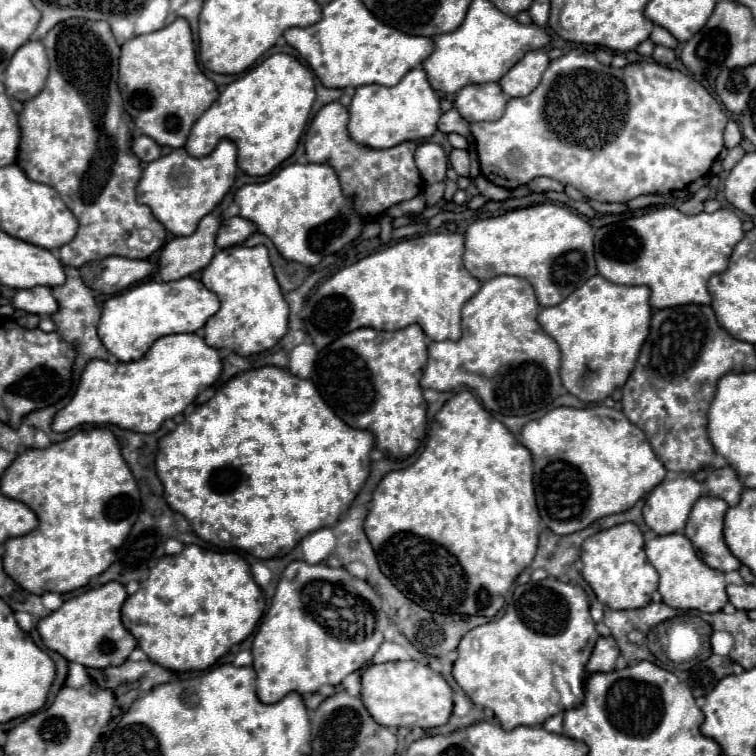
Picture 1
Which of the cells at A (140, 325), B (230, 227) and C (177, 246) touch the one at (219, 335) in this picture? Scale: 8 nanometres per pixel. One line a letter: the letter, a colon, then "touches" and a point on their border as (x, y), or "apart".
A: touches (216, 296)
B: touches (229, 246)
C: touches (210, 260)

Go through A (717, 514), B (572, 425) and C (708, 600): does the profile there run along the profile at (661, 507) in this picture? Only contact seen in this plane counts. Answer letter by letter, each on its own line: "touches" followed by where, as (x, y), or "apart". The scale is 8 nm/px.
A: touches (690, 512)
B: touches (655, 486)
C: touches (670, 533)

